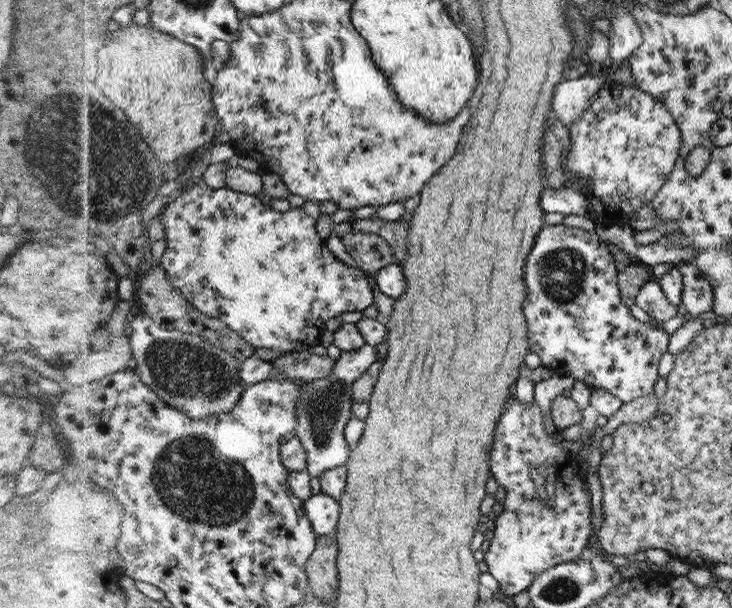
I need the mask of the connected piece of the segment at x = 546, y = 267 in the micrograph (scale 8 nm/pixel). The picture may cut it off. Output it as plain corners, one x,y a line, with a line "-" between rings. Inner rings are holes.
564,225
544,227
527,256
524,276
527,299
523,312
527,319
531,352
536,352
554,375
582,380
592,389
603,388
627,403
654,392
654,384
658,382
658,362
668,350
668,334
664,329
654,330
654,327
646,326
620,302
616,266
608,246
600,242
602,238
598,235

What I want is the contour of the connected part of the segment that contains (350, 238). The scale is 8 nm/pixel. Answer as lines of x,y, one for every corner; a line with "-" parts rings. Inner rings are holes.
352,231
345,236
340,235
339,238
356,262
356,267
370,275
395,262
390,244
378,235

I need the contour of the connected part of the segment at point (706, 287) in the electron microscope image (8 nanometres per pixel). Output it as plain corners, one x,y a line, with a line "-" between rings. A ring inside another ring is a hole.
694,264
680,265
683,273
683,301
687,313
698,316
704,312
712,311
715,303
715,294
711,281

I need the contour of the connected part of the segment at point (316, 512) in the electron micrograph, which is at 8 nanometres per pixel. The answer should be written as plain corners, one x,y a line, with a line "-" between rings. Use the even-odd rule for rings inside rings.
321,492
307,501
307,512
310,513
312,524
319,536
333,535
339,521
339,501

